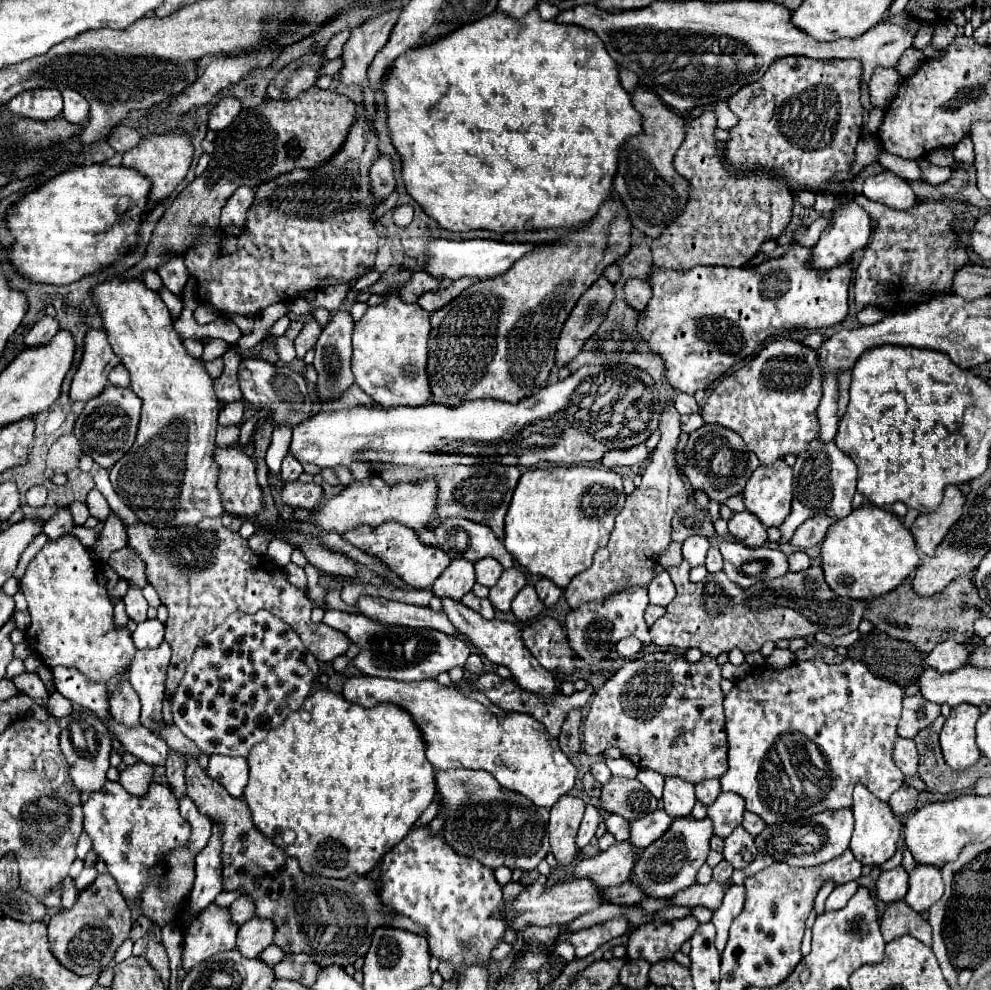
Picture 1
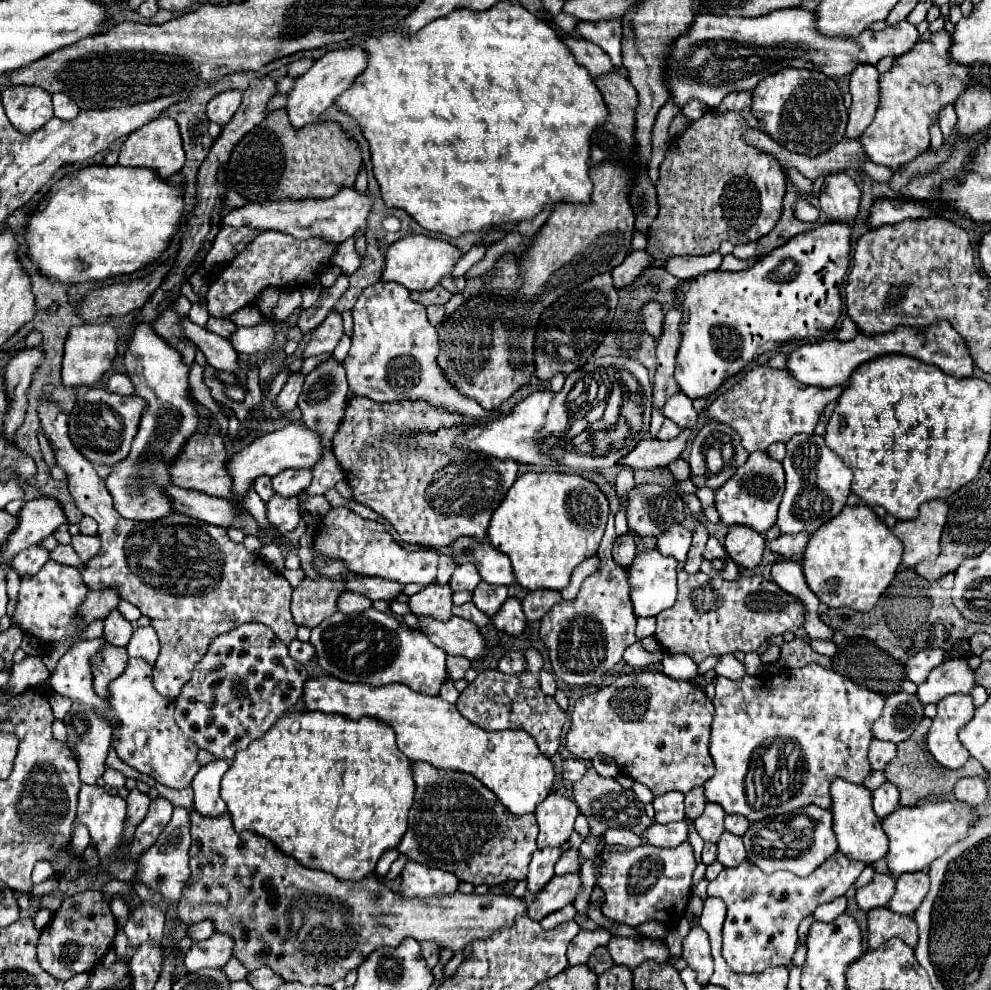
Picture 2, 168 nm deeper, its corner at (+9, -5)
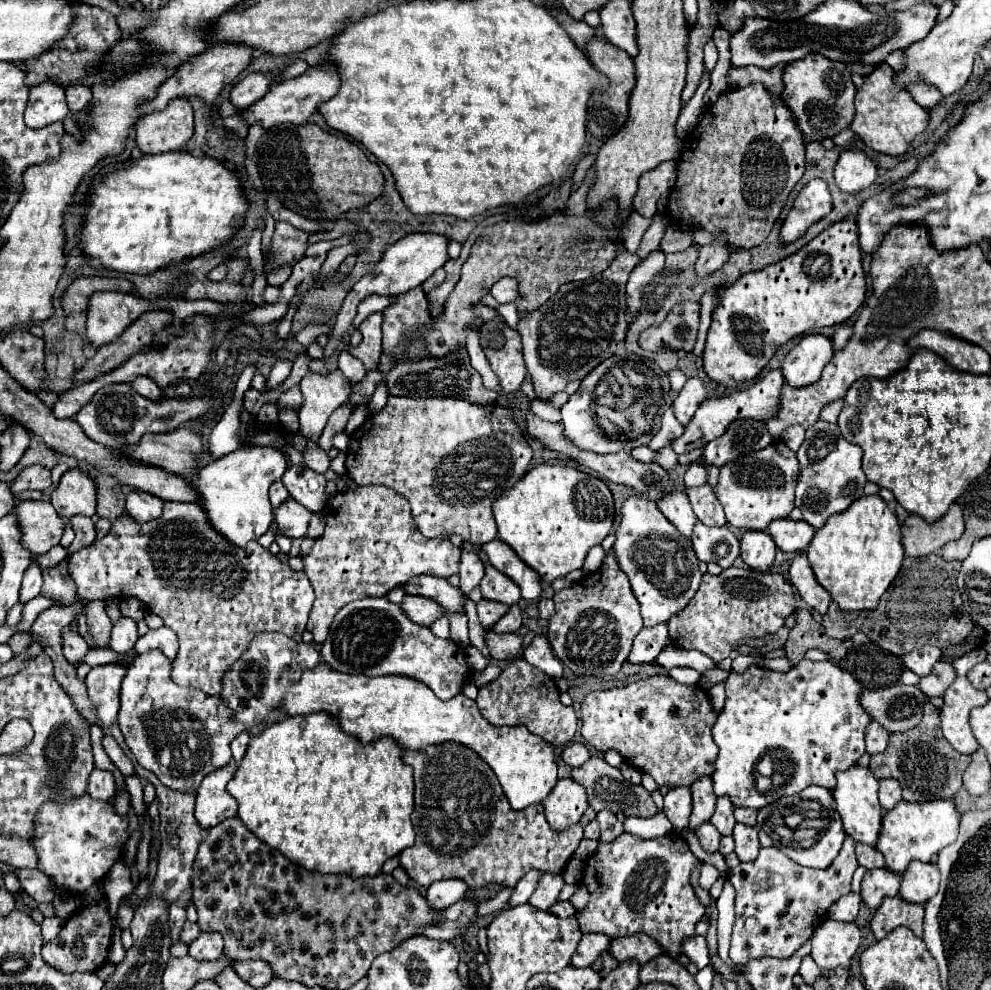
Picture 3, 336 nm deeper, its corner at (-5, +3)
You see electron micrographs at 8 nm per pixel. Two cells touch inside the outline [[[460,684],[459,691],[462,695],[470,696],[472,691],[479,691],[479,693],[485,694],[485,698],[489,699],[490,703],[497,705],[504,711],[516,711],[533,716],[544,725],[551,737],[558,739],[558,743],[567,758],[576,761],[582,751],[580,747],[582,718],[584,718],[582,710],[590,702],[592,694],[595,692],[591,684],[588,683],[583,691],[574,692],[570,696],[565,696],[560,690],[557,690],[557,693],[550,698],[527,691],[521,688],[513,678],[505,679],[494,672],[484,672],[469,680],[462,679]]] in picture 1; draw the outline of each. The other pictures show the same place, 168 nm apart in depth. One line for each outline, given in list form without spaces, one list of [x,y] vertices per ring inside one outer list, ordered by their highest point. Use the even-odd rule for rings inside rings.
[[[482,673],[479,676],[471,679],[460,680],[459,691],[462,695],[470,696],[472,691],[479,691],[481,694],[485,694],[485,698],[489,699],[490,703],[497,705],[504,711],[516,711],[518,713],[525,713],[533,716],[537,721],[544,725],[545,729],[551,737],[558,739],[561,734],[563,722],[570,711],[583,710],[586,704],[588,704],[594,694],[591,684],[587,684],[587,687],[581,692],[574,692],[570,696],[565,696],[560,690],[557,690],[555,695],[550,698],[546,698],[542,695],[536,695],[533,692],[527,691],[519,686],[517,681],[513,678],[505,679],[500,677],[497,673]]]
[[[582,710],[570,711],[563,722],[558,738],[563,753],[572,761],[576,761],[582,751],[580,747],[582,718],[584,718]]]

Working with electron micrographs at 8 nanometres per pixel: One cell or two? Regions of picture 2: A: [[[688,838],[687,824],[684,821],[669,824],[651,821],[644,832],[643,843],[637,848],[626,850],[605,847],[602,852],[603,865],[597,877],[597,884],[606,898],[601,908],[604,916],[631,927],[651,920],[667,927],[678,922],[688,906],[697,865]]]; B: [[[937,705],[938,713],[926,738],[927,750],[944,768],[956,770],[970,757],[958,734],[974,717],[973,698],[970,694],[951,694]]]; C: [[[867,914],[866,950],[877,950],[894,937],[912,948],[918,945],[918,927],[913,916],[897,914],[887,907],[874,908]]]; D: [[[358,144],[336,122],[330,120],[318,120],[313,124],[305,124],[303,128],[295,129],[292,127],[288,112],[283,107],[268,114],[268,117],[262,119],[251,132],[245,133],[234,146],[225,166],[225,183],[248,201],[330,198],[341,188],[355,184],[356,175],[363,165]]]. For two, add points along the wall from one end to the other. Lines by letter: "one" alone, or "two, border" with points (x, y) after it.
A: two, border (686, 841), (672, 847), (656, 846), (647, 842), (643, 843)
B: one
C: one
D: one

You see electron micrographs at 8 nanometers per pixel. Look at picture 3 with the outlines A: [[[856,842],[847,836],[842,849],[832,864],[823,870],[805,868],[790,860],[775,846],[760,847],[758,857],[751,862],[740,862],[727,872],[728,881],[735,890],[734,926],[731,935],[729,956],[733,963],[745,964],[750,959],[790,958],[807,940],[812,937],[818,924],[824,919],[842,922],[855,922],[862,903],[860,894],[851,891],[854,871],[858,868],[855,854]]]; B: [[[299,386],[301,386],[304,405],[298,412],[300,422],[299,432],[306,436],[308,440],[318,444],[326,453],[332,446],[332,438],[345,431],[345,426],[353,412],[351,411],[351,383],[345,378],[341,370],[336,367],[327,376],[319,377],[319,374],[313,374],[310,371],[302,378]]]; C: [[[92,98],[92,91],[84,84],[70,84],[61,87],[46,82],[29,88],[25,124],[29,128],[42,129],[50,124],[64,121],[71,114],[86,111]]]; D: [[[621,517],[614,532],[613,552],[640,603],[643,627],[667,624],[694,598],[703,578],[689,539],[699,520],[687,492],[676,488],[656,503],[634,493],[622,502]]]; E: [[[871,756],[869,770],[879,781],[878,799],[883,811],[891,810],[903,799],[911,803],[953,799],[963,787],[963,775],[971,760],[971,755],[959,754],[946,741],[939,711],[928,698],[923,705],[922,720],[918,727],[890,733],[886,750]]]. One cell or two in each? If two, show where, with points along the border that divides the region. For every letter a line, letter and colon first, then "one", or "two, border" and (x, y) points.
A: two, border (851, 891), (842, 895), (826, 911), (827, 918)
B: two, border (349, 395), (327, 418), (317, 441), (318, 444)
C: two, border (65, 87), (64, 97), (70, 114)
D: two, border (655, 503), (657, 509), (688, 539)
E: two, border (878, 780), (880, 778), (893, 777), (901, 788), (902, 799)

